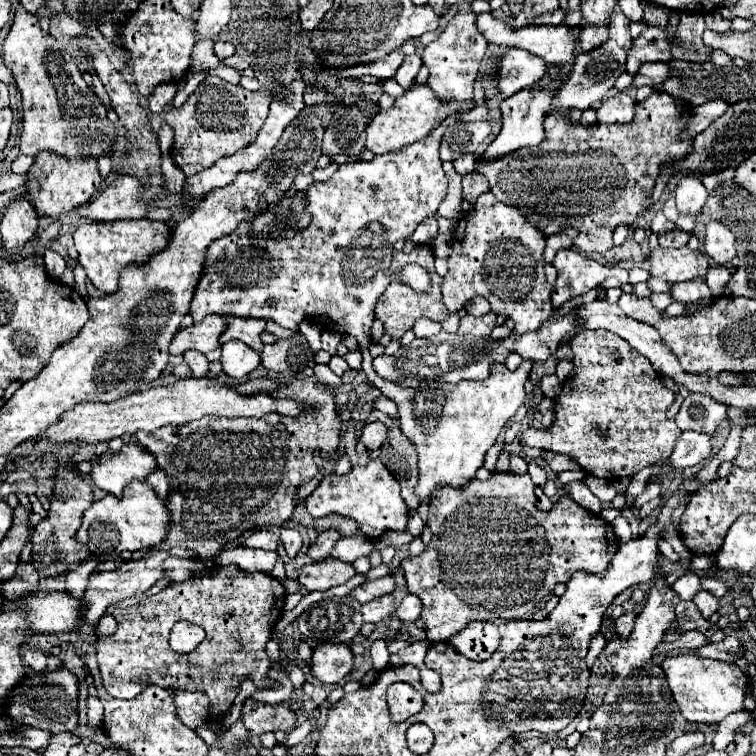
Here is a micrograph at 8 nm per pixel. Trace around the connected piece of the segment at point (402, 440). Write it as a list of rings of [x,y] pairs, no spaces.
[[[398,427],[388,429],[386,441],[380,447],[380,457],[378,457],[386,469],[398,479],[402,487],[402,497],[408,505],[410,511],[418,509],[418,499],[414,497],[414,487],[418,481],[418,467],[416,467],[416,449],[412,447],[412,441],[402,435]]]

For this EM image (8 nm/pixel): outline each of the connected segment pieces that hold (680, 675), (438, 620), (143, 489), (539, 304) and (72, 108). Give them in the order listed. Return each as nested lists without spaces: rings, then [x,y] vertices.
[[[688,653],[678,657],[666,657],[662,663],[662,671],[666,673],[668,685],[676,703],[680,705],[682,715],[692,723],[718,725],[726,715],[746,709],[744,701],[748,697],[750,677],[736,663],[704,659]]]
[[[496,471],[488,481],[472,481],[468,491],[438,489],[430,503],[428,527],[432,529],[430,545],[422,555],[404,559],[402,569],[408,591],[424,603],[422,621],[430,641],[446,641],[472,621],[510,621],[524,617],[524,613],[532,611],[552,593],[556,583],[568,583],[574,571],[604,571],[610,563],[610,539],[612,555],[616,555],[620,545],[608,521],[582,509],[568,497],[562,497],[548,513],[536,509],[528,473],[514,475]]]
[[[132,481],[128,487],[124,487],[122,497],[106,495],[104,499],[92,503],[84,511],[82,527],[76,533],[76,539],[88,545],[92,553],[98,557],[116,557],[122,551],[140,551],[146,547],[160,545],[170,525],[170,511],[168,503],[160,501],[154,487],[146,481]]]
[[[492,193],[480,195],[476,209],[466,213],[452,237],[448,273],[442,281],[442,297],[448,311],[460,311],[472,297],[486,297],[492,311],[514,321],[514,329],[536,331],[552,313],[552,287],[556,269],[544,263],[544,235],[530,225],[518,209],[500,203]]]
[[[20,3],[16,5],[14,11],[14,25],[4,41],[2,47],[2,57],[4,65],[14,73],[18,91],[22,93],[22,103],[24,103],[24,121],[22,121],[22,135],[20,135],[20,153],[24,155],[36,155],[38,151],[56,151],[60,155],[68,155],[68,159],[82,161],[86,157],[100,159],[106,149],[112,149],[114,139],[116,139],[116,129],[106,117],[106,109],[94,97],[94,93],[86,87],[82,73],[74,61],[74,55],[66,49],[58,49],[56,39],[50,33],[44,33],[40,29],[38,17],[28,13]]]

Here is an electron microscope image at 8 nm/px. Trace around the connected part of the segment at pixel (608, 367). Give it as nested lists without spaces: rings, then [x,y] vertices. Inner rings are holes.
[[[596,329],[584,331],[584,335],[576,335],[570,343],[574,351],[574,375],[564,381],[563,390],[554,405],[555,419],[548,429],[528,427],[520,441],[523,445],[554,451],[572,457],[588,475],[600,479],[616,479],[616,477],[632,477],[640,469],[654,465],[660,459],[672,455],[674,443],[680,437],[680,429],[676,427],[674,419],[666,417],[666,409],[674,403],[674,393],[664,387],[662,377],[654,371],[650,361],[630,347],[628,341],[620,339],[612,331]],[[612,351],[622,353],[622,361],[614,361],[610,357]]]

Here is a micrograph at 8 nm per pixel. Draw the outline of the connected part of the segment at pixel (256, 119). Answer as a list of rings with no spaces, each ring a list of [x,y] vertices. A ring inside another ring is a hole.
[[[208,77],[204,89],[192,93],[182,107],[170,107],[166,113],[166,123],[174,129],[174,147],[170,153],[174,163],[190,177],[196,171],[212,167],[218,159],[248,147],[268,117],[270,101],[270,93],[248,91],[220,77]]]

